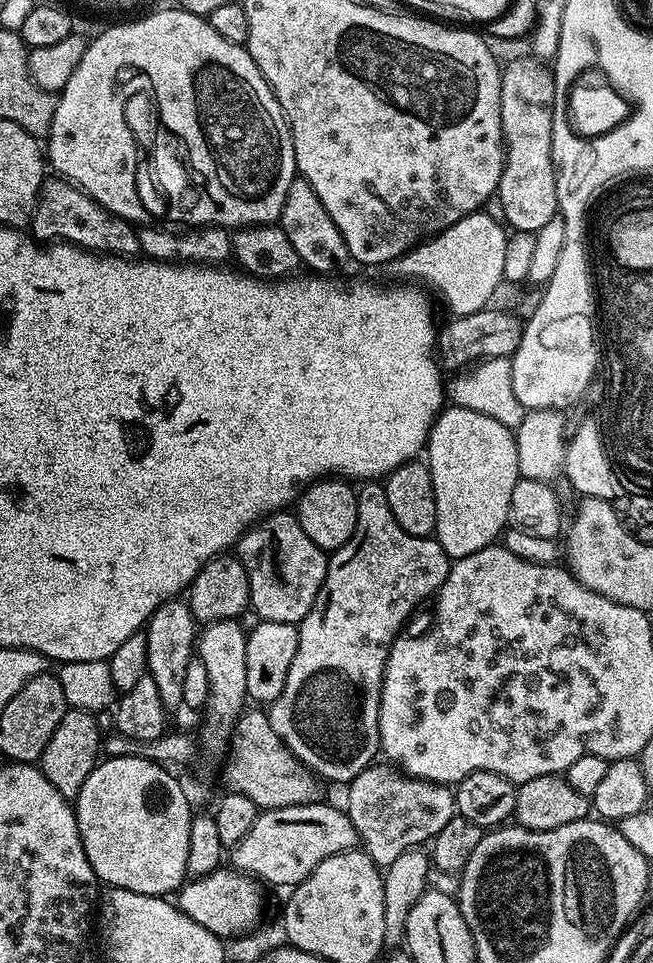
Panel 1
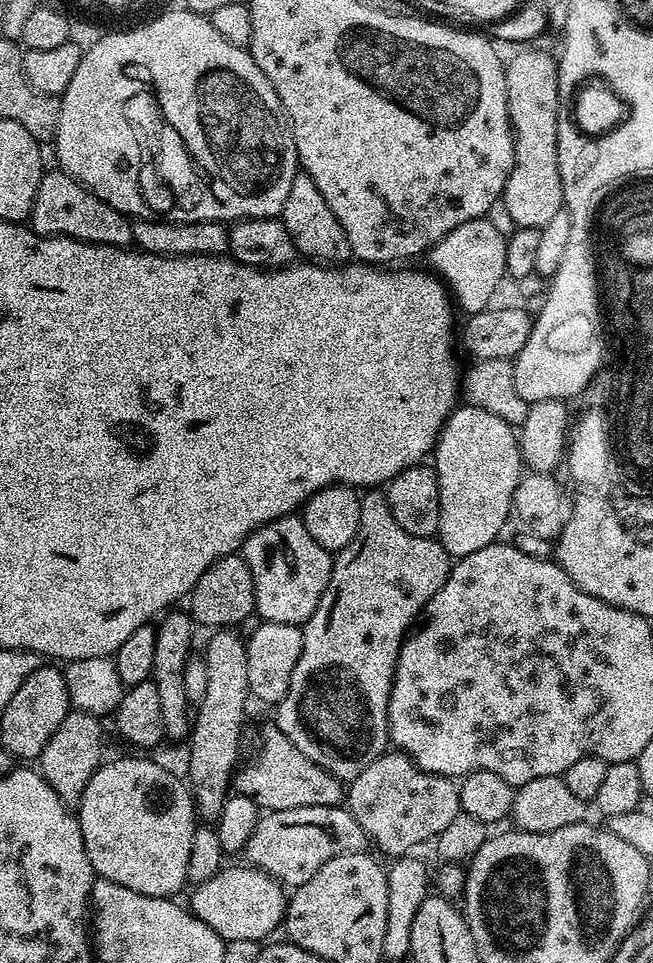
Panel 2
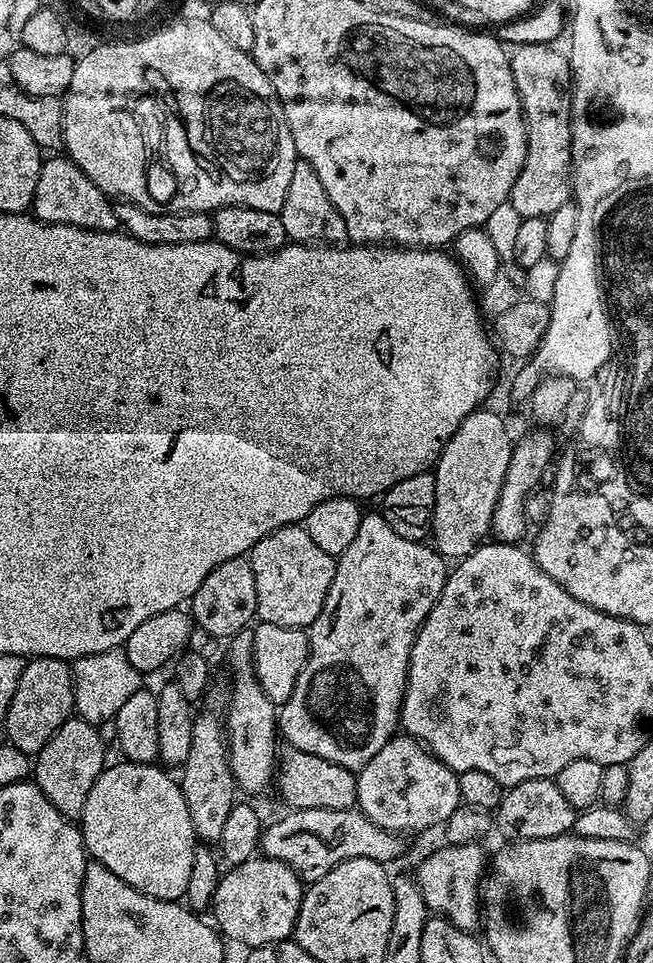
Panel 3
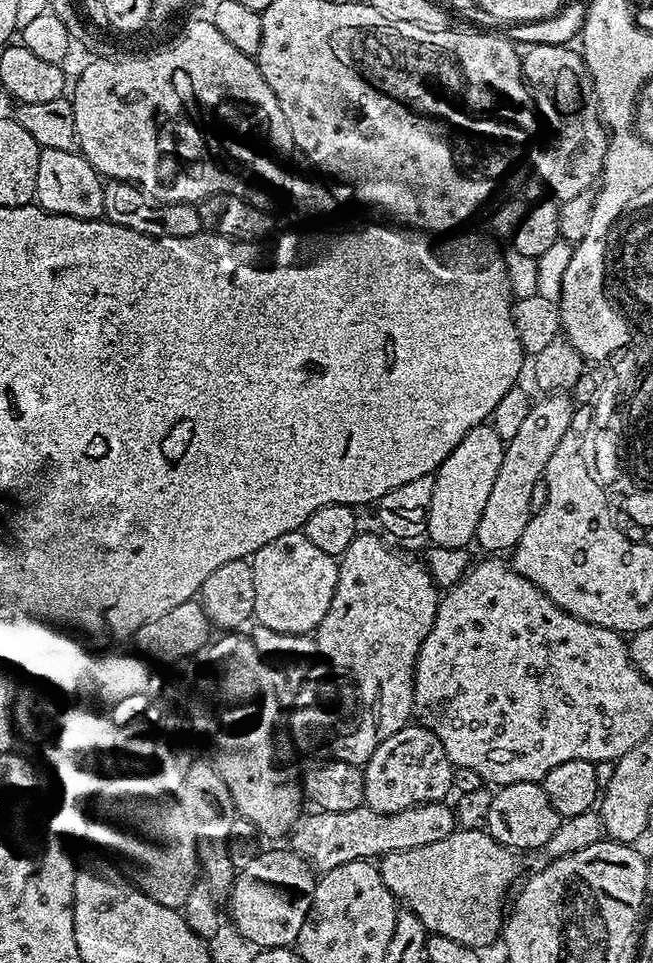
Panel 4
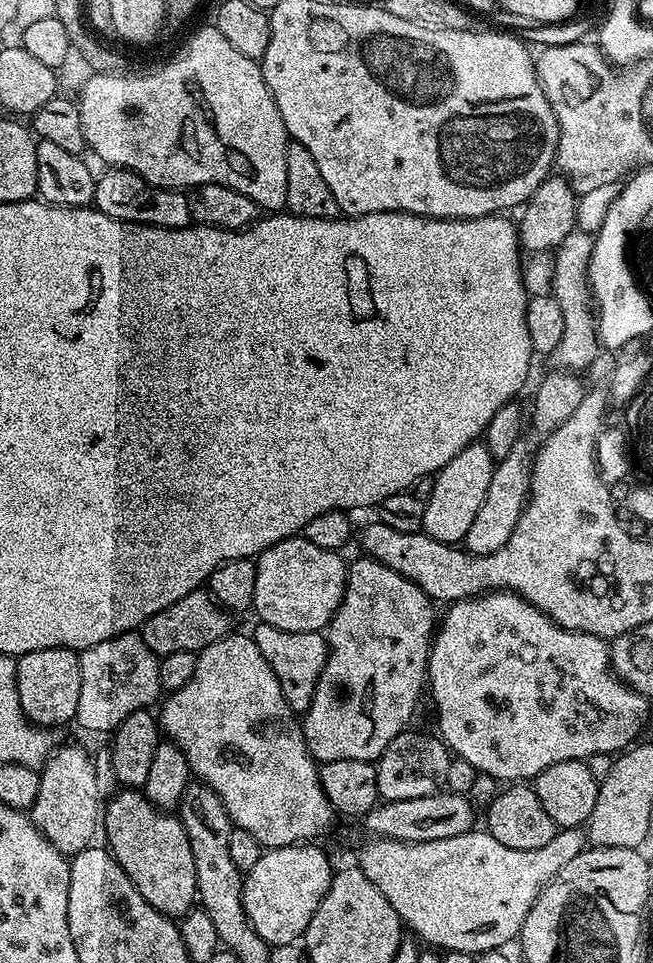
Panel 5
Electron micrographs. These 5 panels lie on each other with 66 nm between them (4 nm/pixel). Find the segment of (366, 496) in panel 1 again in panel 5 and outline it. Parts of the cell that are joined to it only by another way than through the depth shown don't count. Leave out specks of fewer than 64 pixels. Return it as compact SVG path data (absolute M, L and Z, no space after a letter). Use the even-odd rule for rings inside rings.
M361 555L359 559L354 561L353 564L351 561L347 565L348 581L344 587L344 597L326 629L326 639L329 647L326 666L318 678L314 698L310 702L308 711L303 713L302 716L304 741L310 750L312 759L317 762L327 762L329 760L370 760L375 762L379 760L386 750L386 746L390 746L392 739L411 725L408 723L411 722L412 715L416 712L416 703L420 700L420 688L422 692L428 675L428 650L432 647L434 629L438 624L438 612L436 616L435 610L432 609L435 608L433 600L418 585L410 582L410 578L402 578L402 574L390 570L390 566L382 566L382 562L371 560L369 556L365 555Z

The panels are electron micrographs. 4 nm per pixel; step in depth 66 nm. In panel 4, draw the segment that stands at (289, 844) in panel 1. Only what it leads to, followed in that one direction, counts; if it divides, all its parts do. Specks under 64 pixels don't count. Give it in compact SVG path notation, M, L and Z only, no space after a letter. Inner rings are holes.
M444 802L404 808L394 814L382 814L367 806L341 812L316 810L313 813L313 816L305 815L292 829L290 848L303 856L320 874L334 870L334 866L342 866L346 862L372 860L391 852L414 850L418 846L438 842L458 828L455 811Z

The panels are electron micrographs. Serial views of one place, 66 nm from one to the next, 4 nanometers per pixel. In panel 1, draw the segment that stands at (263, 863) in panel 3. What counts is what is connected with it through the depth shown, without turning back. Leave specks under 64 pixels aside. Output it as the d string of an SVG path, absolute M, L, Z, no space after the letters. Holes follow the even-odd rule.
M221 866L216 871L189 879L179 889L178 906L198 926L206 926L216 936L221 938L240 937L249 933L256 925L260 914L261 885L251 876L233 870L228 866Z

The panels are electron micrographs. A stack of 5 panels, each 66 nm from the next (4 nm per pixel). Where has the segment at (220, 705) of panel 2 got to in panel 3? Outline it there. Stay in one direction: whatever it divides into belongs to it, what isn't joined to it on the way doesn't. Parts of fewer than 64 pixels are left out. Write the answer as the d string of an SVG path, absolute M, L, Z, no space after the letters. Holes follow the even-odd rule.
M216 712L195 713L194 739L190 742L190 754L186 754L181 772L184 773L178 776L178 783L186 798L186 810L190 810L190 822L196 831L197 841L219 841L226 817L238 800L236 780L232 777L232 767L228 761L226 724L221 713L220 716Z

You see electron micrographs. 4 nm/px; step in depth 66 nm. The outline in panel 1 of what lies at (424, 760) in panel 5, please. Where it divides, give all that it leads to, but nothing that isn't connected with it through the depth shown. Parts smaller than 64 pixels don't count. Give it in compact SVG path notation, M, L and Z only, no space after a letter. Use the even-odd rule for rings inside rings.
M369 766L359 772L348 788L346 811L363 851L383 870L406 850L432 842L452 816L457 815L456 798L447 784L417 780L386 768Z

